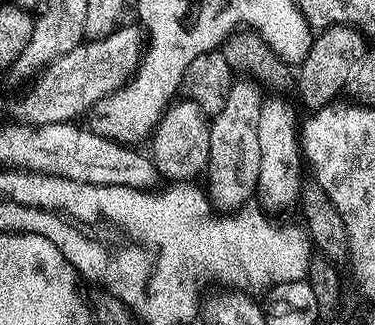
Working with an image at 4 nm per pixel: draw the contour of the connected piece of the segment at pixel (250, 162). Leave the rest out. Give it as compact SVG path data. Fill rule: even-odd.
M240 78L235 81L229 90L224 108L210 122L210 150L208 165L204 171L205 178L208 178L206 190L212 202L218 206L222 204L224 208L245 205L257 191L260 172L260 140L257 139L257 125L264 92L261 92L261 85L257 81L248 80Z

